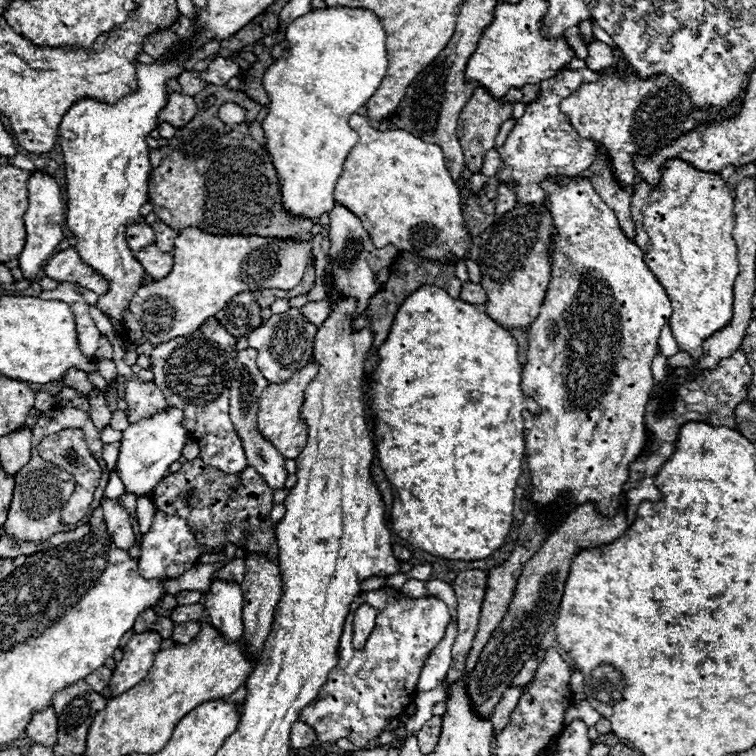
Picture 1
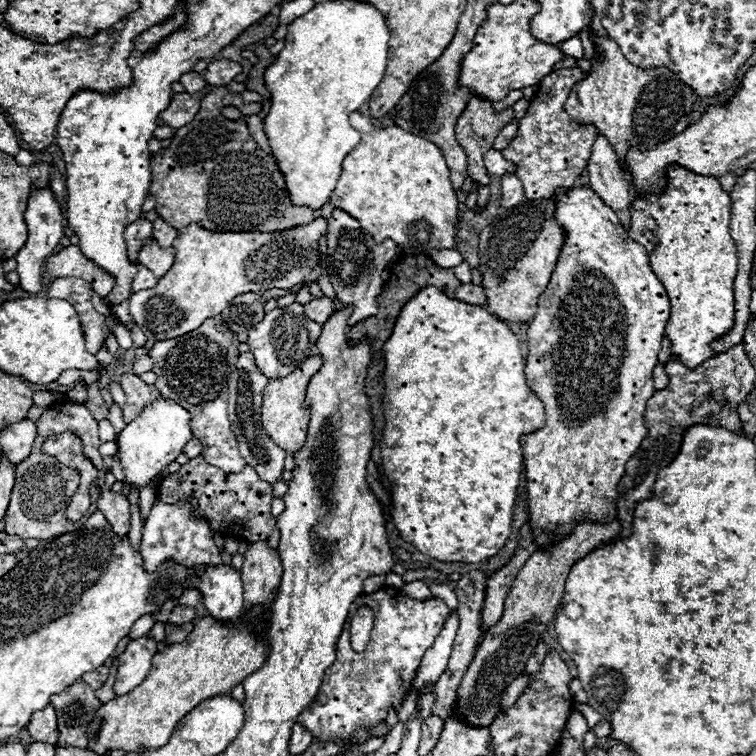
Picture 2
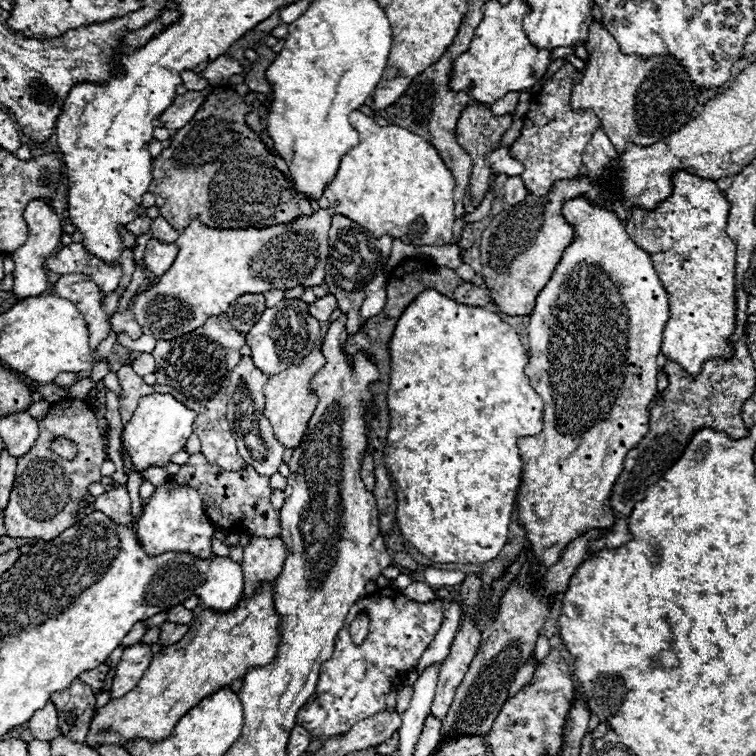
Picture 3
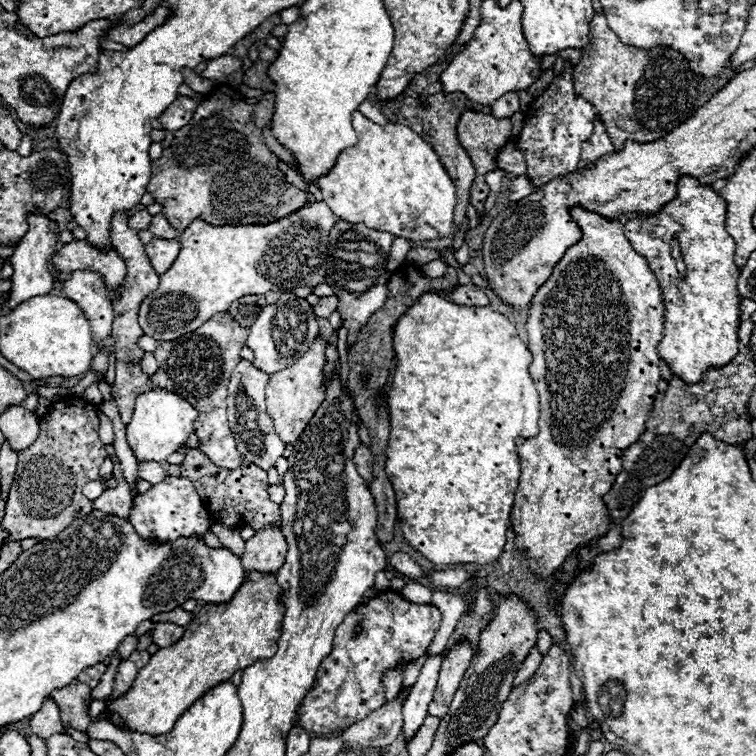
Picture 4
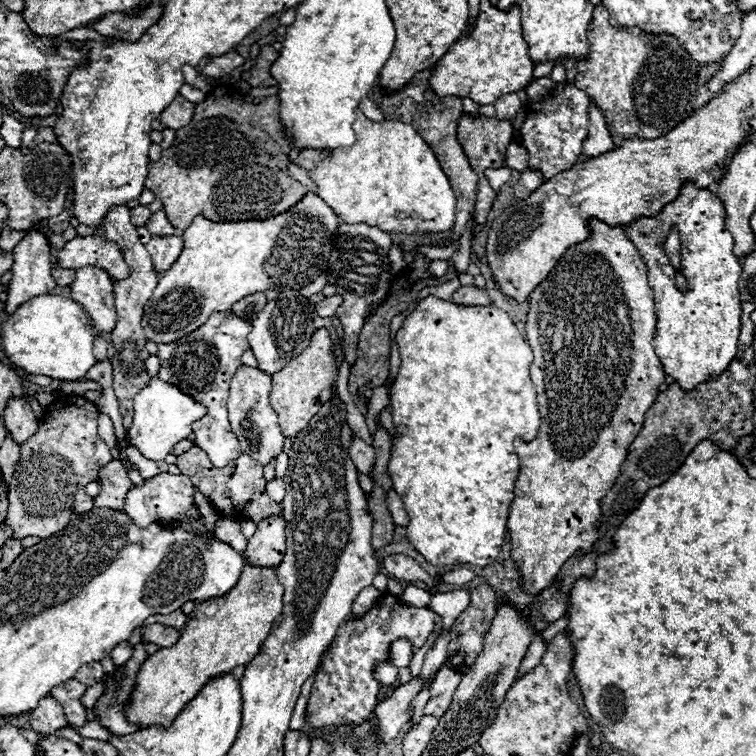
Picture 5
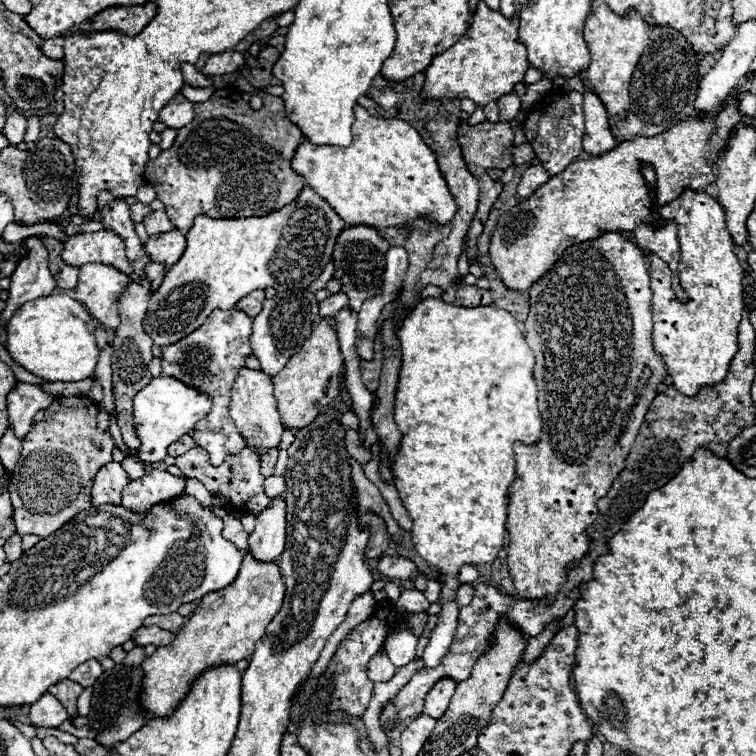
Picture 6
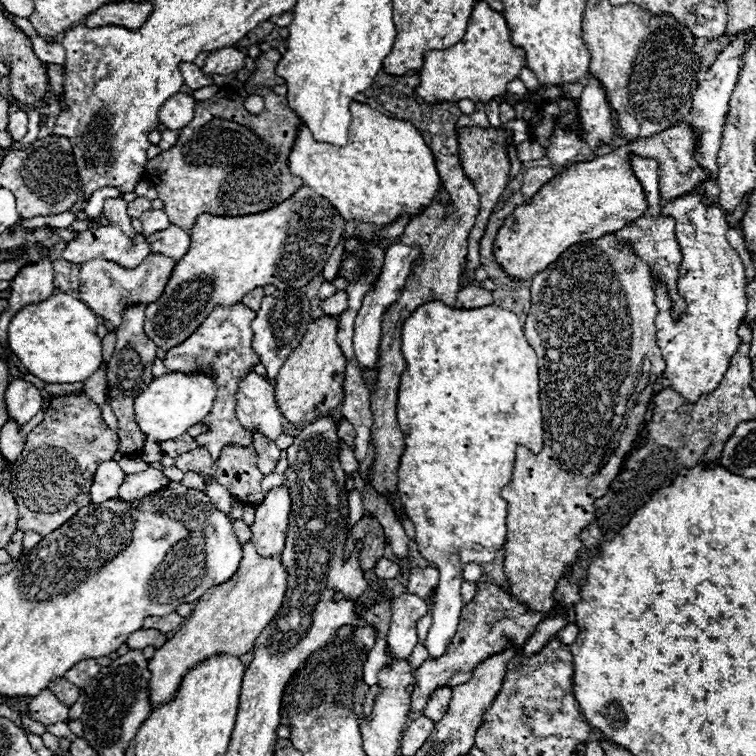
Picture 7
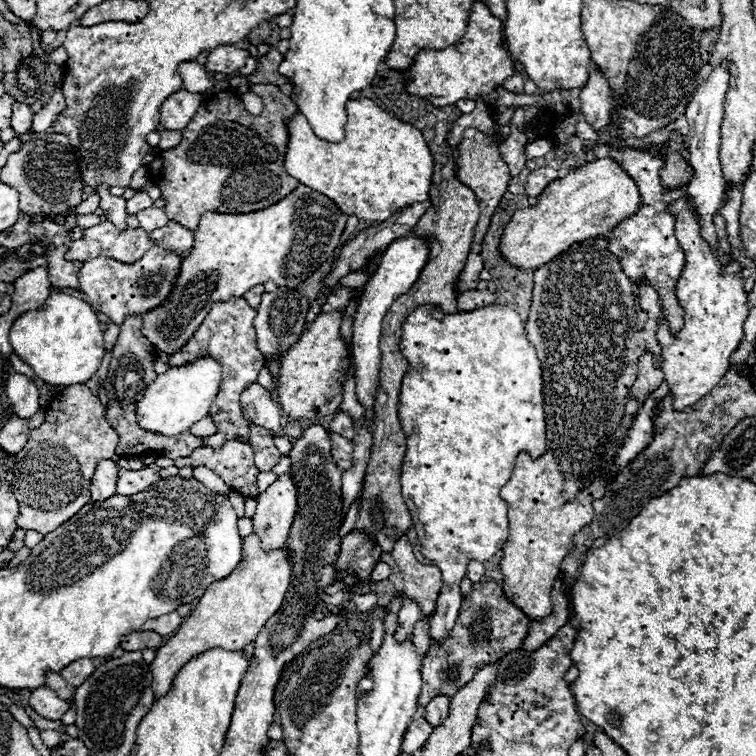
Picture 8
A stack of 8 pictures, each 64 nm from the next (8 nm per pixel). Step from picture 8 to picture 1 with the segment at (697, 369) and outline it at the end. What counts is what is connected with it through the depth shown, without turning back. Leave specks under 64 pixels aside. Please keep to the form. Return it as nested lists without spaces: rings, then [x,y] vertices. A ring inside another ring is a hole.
[[[668,160],[662,164],[662,180],[656,188],[646,182],[638,182],[634,186],[632,196],[632,220],[636,228],[634,242],[644,248],[644,260],[664,288],[668,288],[668,296],[672,296],[672,316],[668,320],[672,336],[680,350],[688,352],[694,360],[704,356],[702,344],[720,328],[728,326],[732,320],[732,304],[734,294],[732,286],[738,276],[738,248],[732,238],[734,230],[734,196],[730,186],[720,178],[720,174],[700,172],[690,168],[690,164],[682,160]]]

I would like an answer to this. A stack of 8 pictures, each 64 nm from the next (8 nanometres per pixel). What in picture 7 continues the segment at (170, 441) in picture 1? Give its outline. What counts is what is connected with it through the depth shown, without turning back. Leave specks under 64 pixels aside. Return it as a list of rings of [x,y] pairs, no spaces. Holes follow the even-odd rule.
[[[202,370],[190,372],[190,374],[168,372],[164,376],[154,378],[152,384],[148,384],[148,388],[144,392],[140,392],[140,396],[134,400],[136,422],[138,422],[140,430],[148,436],[148,440],[144,444],[144,452],[140,452],[140,458],[146,464],[160,462],[164,454],[156,442],[178,438],[184,432],[188,432],[190,426],[202,422],[206,418],[206,414],[210,412],[214,398],[216,398],[216,380],[208,372],[202,372]]]

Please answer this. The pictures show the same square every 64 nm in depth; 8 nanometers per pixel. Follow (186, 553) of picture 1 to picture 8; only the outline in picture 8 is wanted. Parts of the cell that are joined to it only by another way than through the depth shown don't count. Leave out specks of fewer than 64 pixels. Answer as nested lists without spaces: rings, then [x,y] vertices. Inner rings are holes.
[[[120,468],[118,482],[116,482],[116,494],[122,494],[122,496],[136,494],[136,492],[152,486],[152,482],[156,482],[156,480],[160,480],[160,474],[154,468],[142,468],[142,470]]]

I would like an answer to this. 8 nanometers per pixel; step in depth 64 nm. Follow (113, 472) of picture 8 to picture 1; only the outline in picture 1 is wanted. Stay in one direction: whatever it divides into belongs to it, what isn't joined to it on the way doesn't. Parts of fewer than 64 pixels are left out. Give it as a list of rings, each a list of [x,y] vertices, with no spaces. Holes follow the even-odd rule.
[[[102,498],[100,508],[104,510],[106,528],[112,536],[112,542],[120,544],[120,548],[124,548],[124,550],[130,550],[130,546],[134,542],[134,532],[132,532],[128,510],[120,506],[118,498]]]

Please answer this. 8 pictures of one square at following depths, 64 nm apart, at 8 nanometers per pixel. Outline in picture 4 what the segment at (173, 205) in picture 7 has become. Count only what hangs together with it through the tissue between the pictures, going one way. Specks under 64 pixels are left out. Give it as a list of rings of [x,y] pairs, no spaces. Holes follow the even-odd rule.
[[[224,85],[214,88],[202,104],[198,104],[192,120],[174,132],[174,142],[170,148],[162,152],[162,158],[152,162],[152,176],[146,190],[154,196],[158,204],[162,204],[162,214],[170,220],[172,228],[184,232],[194,218],[202,218],[214,226],[224,224],[268,224],[272,220],[280,220],[308,202],[308,192],[292,186],[282,170],[278,168],[280,158],[270,152],[264,142],[262,130],[272,128],[274,116],[274,94],[268,92],[258,104],[248,104],[237,91]]]

